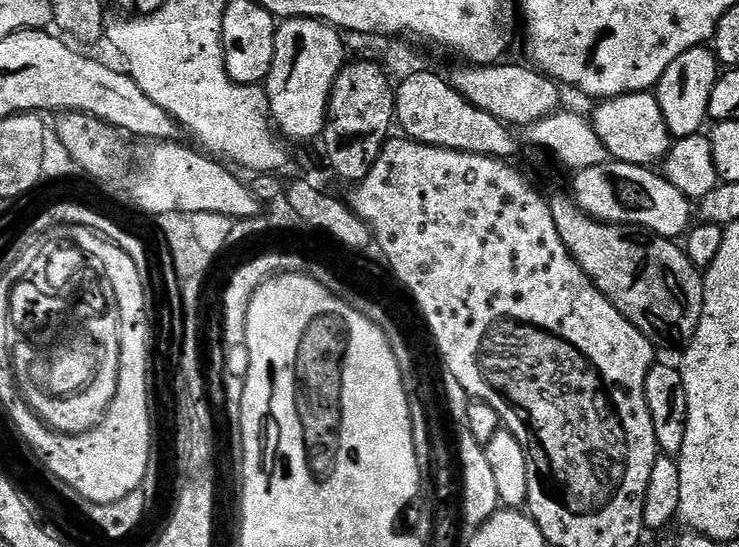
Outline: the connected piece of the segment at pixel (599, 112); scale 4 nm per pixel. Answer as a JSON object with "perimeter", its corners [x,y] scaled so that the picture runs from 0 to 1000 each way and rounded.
{"perimeter":[[[881,166],[842,172],[811,185],[805,196],[798,205],[798,218],[809,252],[815,252],[815,267],[820,267],[828,293],[840,293],[844,300],[888,303],[904,283],[912,250],[904,239],[901,216],[896,216],[896,201]]]}

